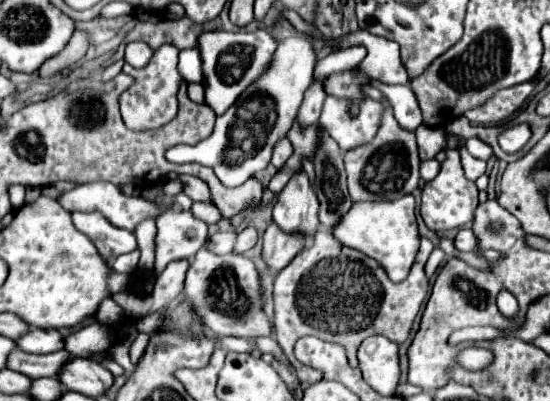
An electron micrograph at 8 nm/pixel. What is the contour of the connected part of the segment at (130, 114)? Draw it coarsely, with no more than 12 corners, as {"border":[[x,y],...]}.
{"border":[[164,43],[118,99],[126,127],[174,119],[178,49]]}

